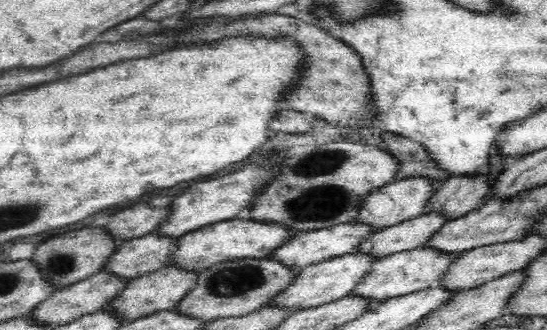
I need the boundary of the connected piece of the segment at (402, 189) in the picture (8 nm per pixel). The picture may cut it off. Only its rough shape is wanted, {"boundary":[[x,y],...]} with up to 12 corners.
{"boundary":[[395,180],[369,193],[355,222],[375,230],[427,213],[440,185]]}

